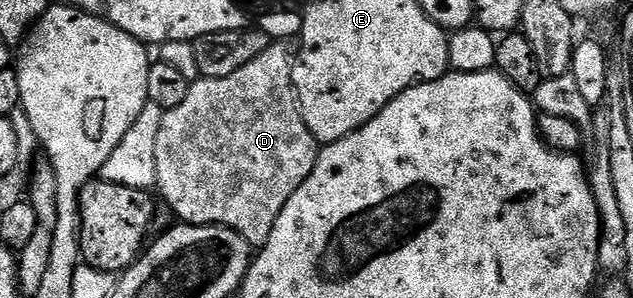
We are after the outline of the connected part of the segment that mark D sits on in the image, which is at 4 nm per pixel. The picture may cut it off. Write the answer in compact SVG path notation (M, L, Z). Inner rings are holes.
M272 41L271 46L265 48L265 52L261 52L261 56L257 56L257 60L253 60L251 63L245 64L245 68L233 72L233 76L221 76L220 78L200 76L194 79L184 102L177 104L177 108L163 112L161 128L157 131L157 172L153 182L154 185L159 185L160 195L158 194L158 197L160 199L163 197L171 205L171 210L179 217L176 219L180 223L189 226L224 226L245 236L245 240L252 248L261 248L269 240L269 236L277 224L277 216L281 216L281 208L285 208L285 204L289 204L289 196L293 196L293 192L297 192L297 188L301 188L301 184L305 184L309 172L313 172L313 164L317 164L317 156L321 149L313 132L309 132L309 128L305 124L303 113L299 107L299 97L293 84L296 50L297 46L294 41Z

